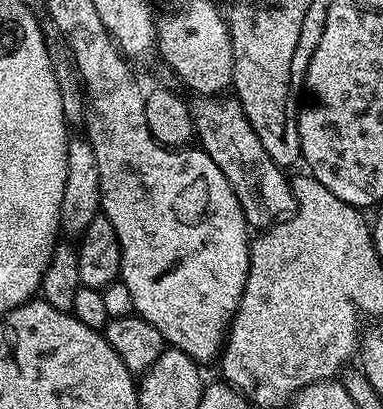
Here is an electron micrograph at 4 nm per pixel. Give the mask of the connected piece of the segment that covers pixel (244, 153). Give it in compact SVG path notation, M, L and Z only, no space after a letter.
M230 95L193 98L190 114L194 116L197 144L224 171L224 179L230 181L232 191L246 216L247 226L261 231L285 221L296 208L291 182L286 181L283 166L278 165L264 151L264 143L256 139L252 123L248 123L242 104Z

